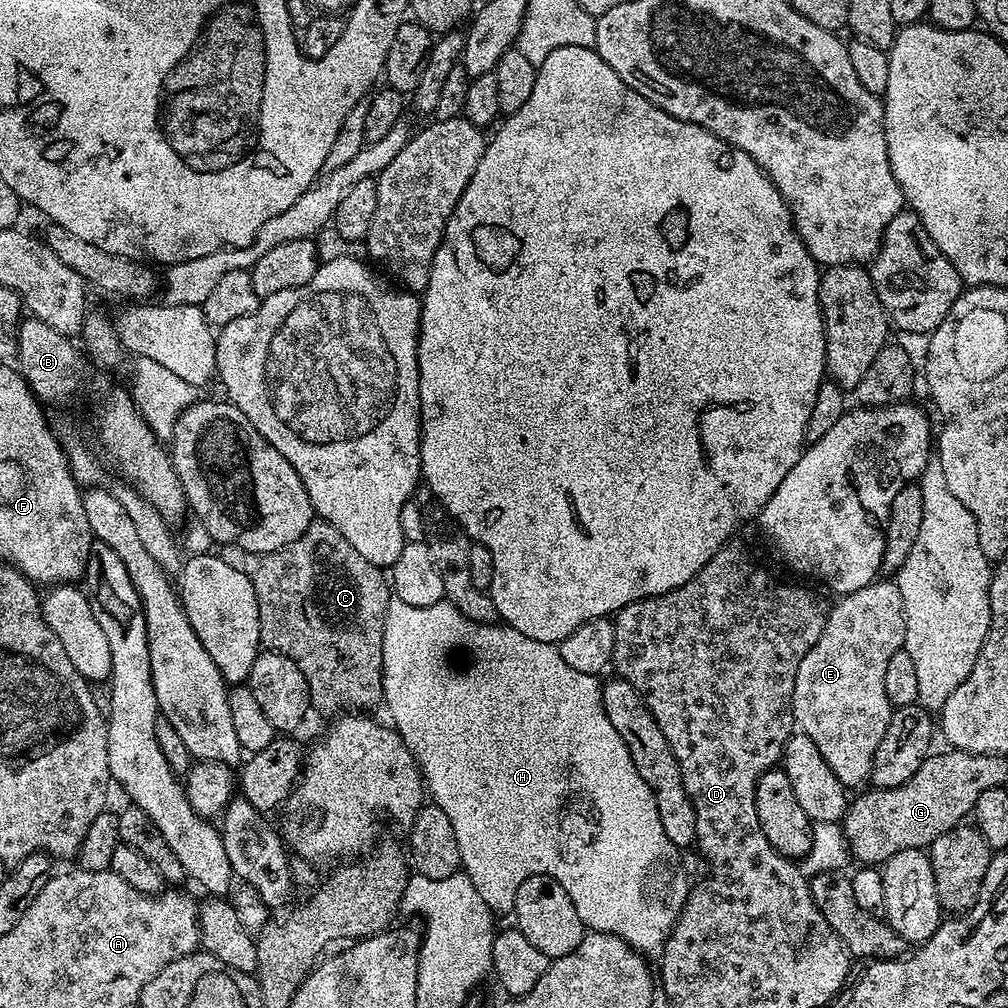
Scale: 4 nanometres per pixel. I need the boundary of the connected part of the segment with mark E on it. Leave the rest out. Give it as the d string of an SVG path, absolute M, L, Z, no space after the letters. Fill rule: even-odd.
M877 578L872 583L867 584L862 590L854 590L841 595L837 599L840 601L836 605L833 603L829 607L826 626L822 630L822 638L818 638L818 642L806 654L806 658L802 658L802 666L798 666L798 678L794 678L792 718L795 727L799 731L805 732L810 738L810 742L814 742L814 746L818 746L818 754L822 754L826 766L830 766L834 778L838 778L838 782L842 782L845 786L860 784L863 780L865 783L871 777L874 750L878 750L878 742L882 742L882 734L886 734L886 726L890 726L890 718L894 711L890 698L886 698L886 665L890 663L891 656L898 654L903 649L904 639L906 638L906 614L902 606L902 594L898 590L898 586L891 579L884 579L888 578Z

